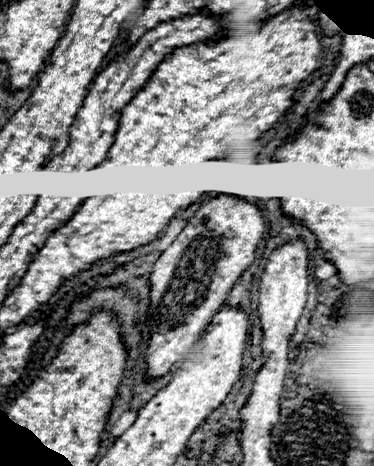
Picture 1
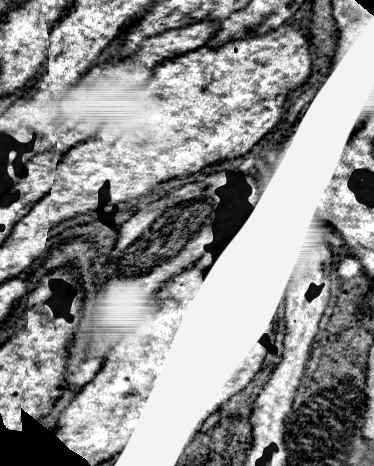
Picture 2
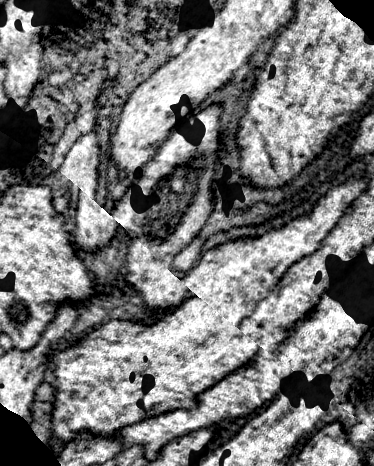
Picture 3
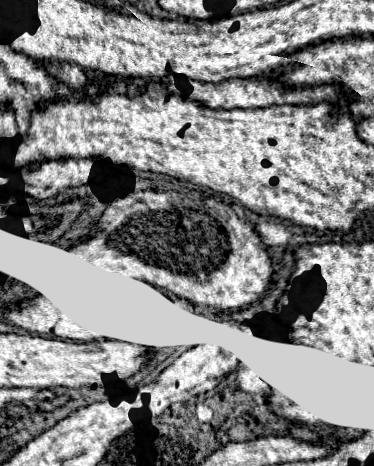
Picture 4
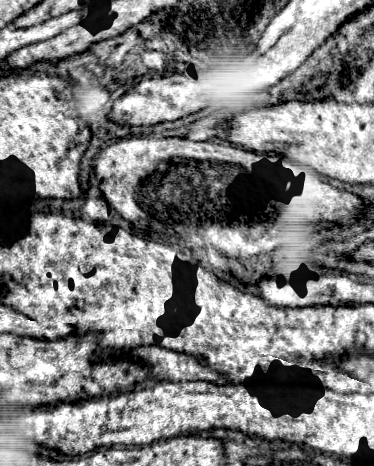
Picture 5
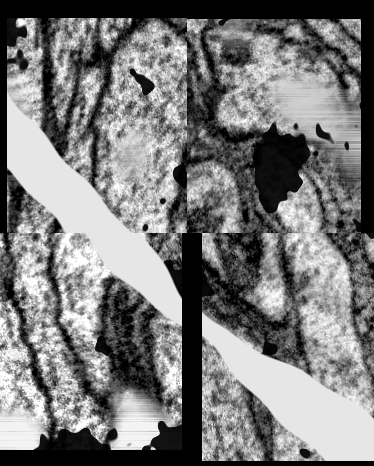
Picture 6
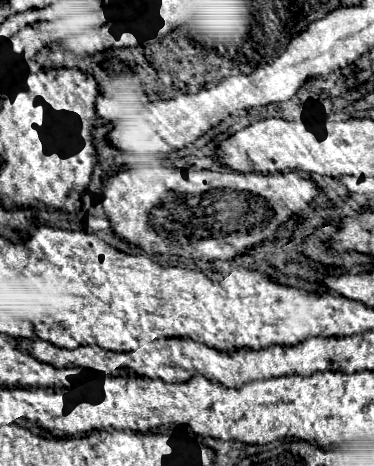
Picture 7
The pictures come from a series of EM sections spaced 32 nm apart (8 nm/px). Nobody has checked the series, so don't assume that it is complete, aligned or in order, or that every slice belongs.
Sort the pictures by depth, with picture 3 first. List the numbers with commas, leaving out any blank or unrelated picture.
3, 6, 1, 2, 7, 4, 5

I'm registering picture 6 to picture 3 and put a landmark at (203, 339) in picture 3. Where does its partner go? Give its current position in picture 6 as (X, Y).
(136, 178)

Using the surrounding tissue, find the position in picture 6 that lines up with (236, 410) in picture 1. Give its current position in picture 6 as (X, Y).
(370, 287)

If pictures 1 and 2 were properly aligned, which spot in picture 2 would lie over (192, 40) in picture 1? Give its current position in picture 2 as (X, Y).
(198, 44)

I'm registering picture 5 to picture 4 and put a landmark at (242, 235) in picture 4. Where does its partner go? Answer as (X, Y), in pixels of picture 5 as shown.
(123, 207)

